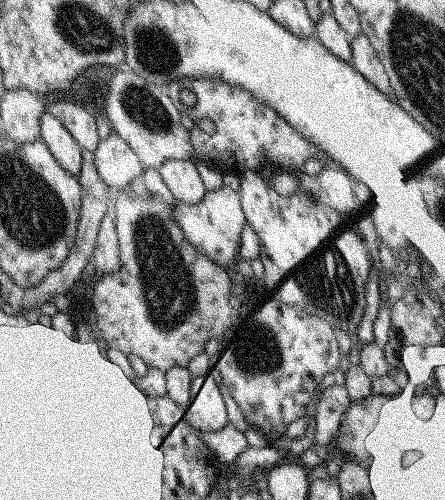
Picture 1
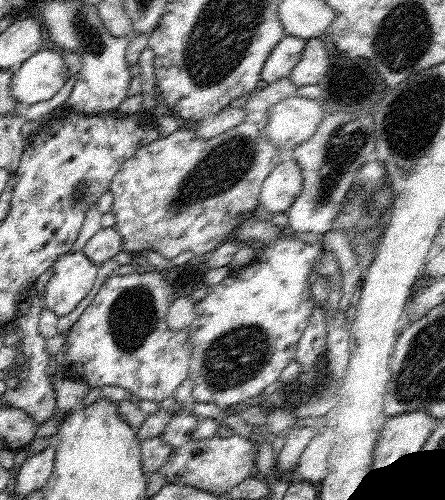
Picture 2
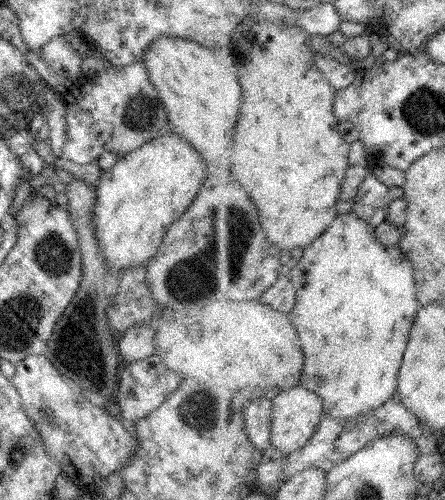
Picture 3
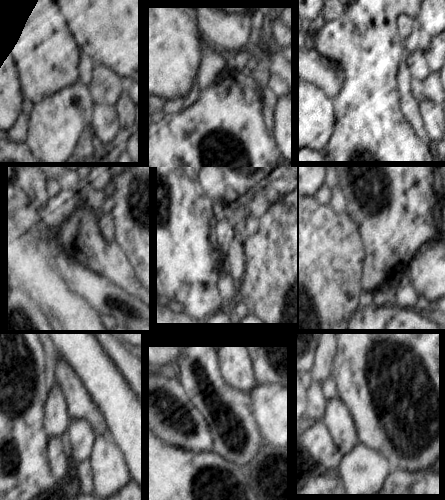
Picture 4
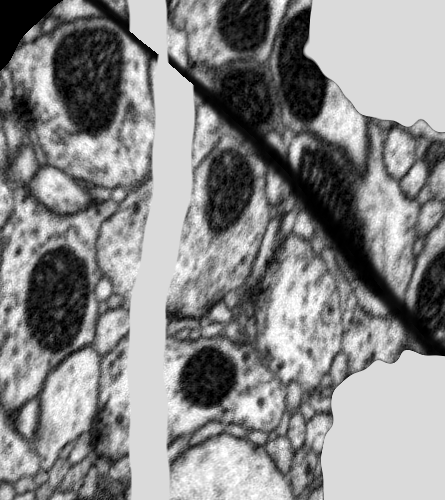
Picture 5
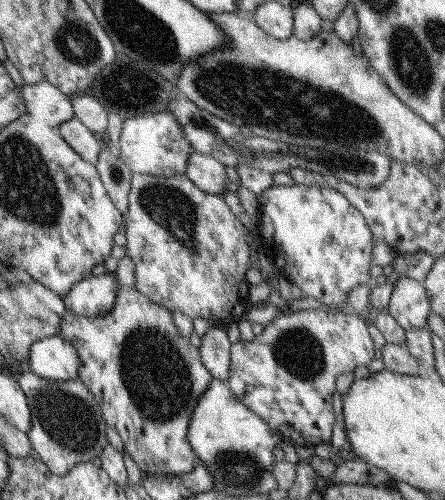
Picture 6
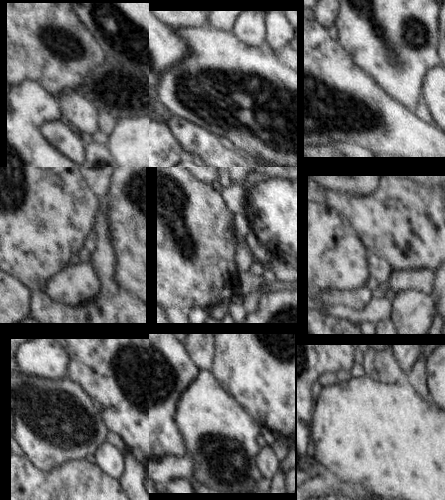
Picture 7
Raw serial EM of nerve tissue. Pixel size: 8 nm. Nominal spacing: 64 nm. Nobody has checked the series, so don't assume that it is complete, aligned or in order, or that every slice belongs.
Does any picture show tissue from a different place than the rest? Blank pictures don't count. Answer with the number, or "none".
3

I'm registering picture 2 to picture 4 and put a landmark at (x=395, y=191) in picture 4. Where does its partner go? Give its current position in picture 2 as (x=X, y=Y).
(x=70, y=168)

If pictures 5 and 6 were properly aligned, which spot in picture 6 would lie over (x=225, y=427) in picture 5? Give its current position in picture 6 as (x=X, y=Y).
(x=350, y=382)

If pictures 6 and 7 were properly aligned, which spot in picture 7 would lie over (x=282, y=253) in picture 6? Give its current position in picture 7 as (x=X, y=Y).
(x=272, y=236)

